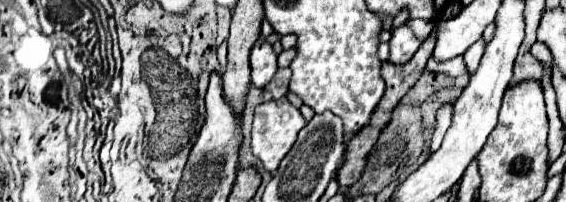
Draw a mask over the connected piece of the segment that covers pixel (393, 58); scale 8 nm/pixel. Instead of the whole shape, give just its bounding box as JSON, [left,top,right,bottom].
[388,26,420,64]

